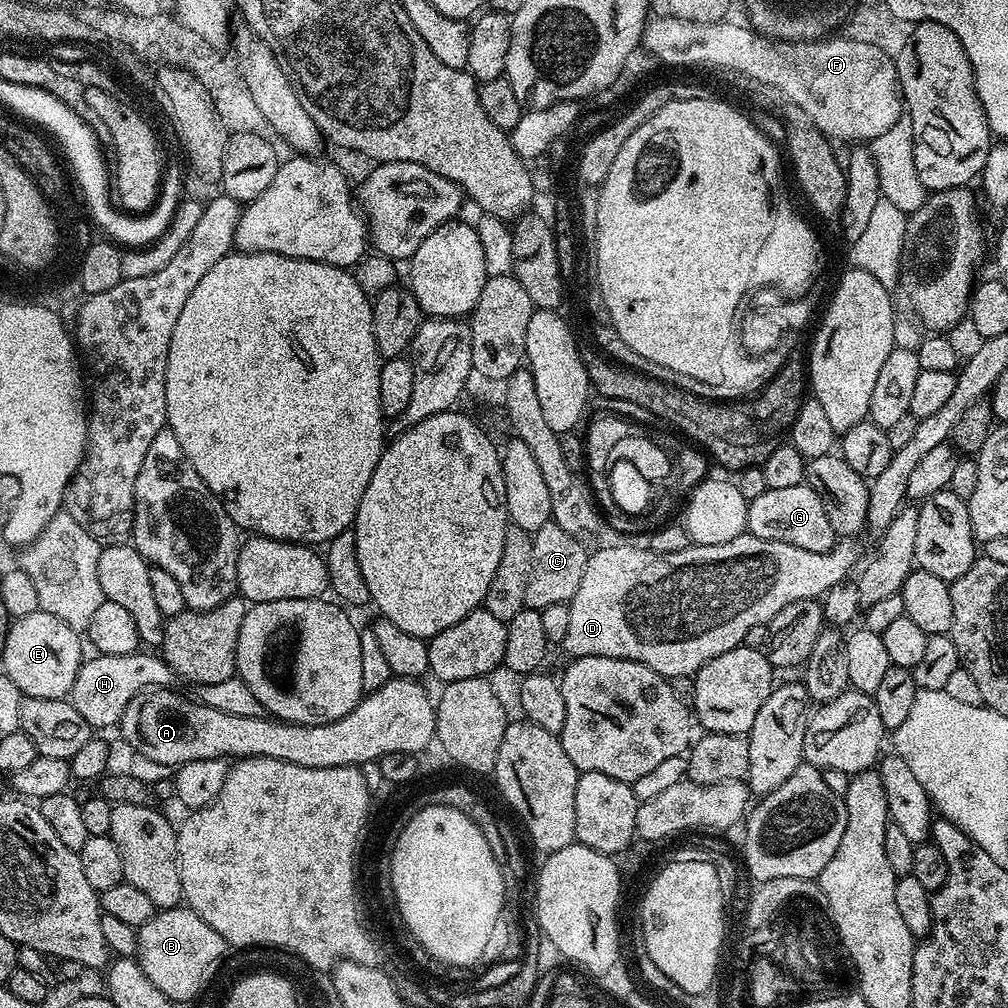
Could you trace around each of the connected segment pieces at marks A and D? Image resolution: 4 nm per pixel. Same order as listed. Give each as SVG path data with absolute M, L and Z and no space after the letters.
M403 678L387 680L377 692L367 693L358 707L350 710L350 714L329 724L285 724L282 720L267 718L262 714L254 718L238 718L238 714L222 714L222 710L214 710L214 706L201 704L199 699L187 700L186 697L172 692L171 687L145 688L134 698L130 698L130 706L126 706L118 727L137 757L145 756L152 764L165 764L169 770L199 760L228 758L228 755L232 755L232 758L265 756L290 762L294 766L311 768L329 768L347 764L368 766L379 761L380 757L386 754L423 753L423 748L428 743L433 743L436 735L436 706L433 697L428 697L428 692L422 685L420 680Z
M745 534L734 538L734 542L722 542L718 546L706 546L705 544L692 544L686 550L678 550L674 554L658 554L651 547L635 548L632 544L616 544L613 548L600 548L593 551L586 562L586 570L582 570L582 582L578 582L578 590L574 598L568 601L570 610L570 626L566 630L566 638L562 645L563 651L569 652L569 657L577 656L601 656L602 658L622 658L642 662L650 666L658 675L672 680L683 676L695 677L697 670L706 666L710 658L718 658L718 654L726 654L726 650L734 650L741 647L746 638L746 633L754 626L769 624L782 610L782 606L790 606L790 602L802 602L803 600L815 600L823 597L824 593L838 586L843 580L849 579L852 567L855 569L856 548L852 542L840 542L830 552L811 552L810 550L798 550L796 546L790 546L786 542L774 542L766 538L758 538L751 534Z

